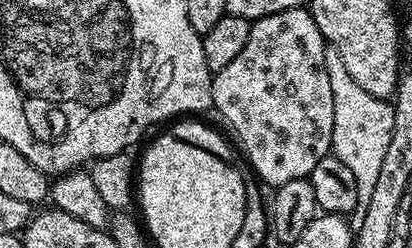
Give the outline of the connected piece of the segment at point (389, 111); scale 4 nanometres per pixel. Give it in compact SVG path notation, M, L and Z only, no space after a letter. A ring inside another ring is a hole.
M345 77L345 97L347 97L347 107L345 111L349 113L339 113L343 107L337 107L339 103L345 103L343 93L333 93L333 133L331 134L331 151L335 158L340 159L353 173L357 181L357 197L359 198L358 210L365 212L369 208L369 199L376 186L377 177L380 176L381 163L385 153L388 152L389 141L393 135L395 109L390 102L384 99L372 99L361 89L353 77ZM347 85L353 85L360 93L349 93Z

